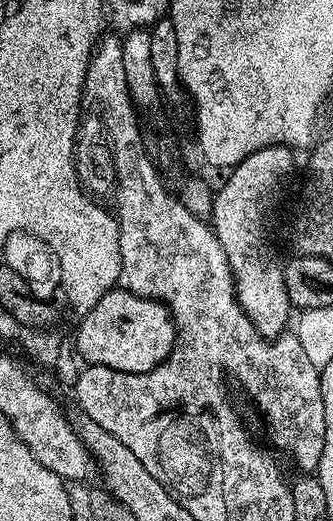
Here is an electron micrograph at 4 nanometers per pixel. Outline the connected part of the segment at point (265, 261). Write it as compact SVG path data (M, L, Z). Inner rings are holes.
M288 145L259 148L228 171L229 179L221 191L213 194L211 225L223 252L227 252L233 284L237 288L237 302L262 338L272 340L286 333L291 315L285 267L282 259L273 255L269 238L265 235L265 221L277 206L289 177L293 174L294 151Z

